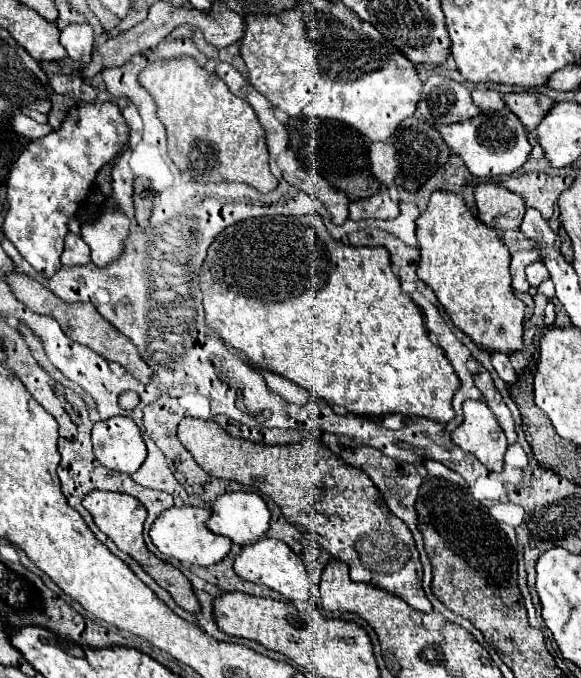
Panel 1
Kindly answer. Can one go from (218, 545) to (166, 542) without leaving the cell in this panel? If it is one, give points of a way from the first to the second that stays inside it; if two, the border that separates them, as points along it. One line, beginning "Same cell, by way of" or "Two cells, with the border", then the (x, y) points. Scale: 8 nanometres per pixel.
Same cell, by way of (200, 554)

